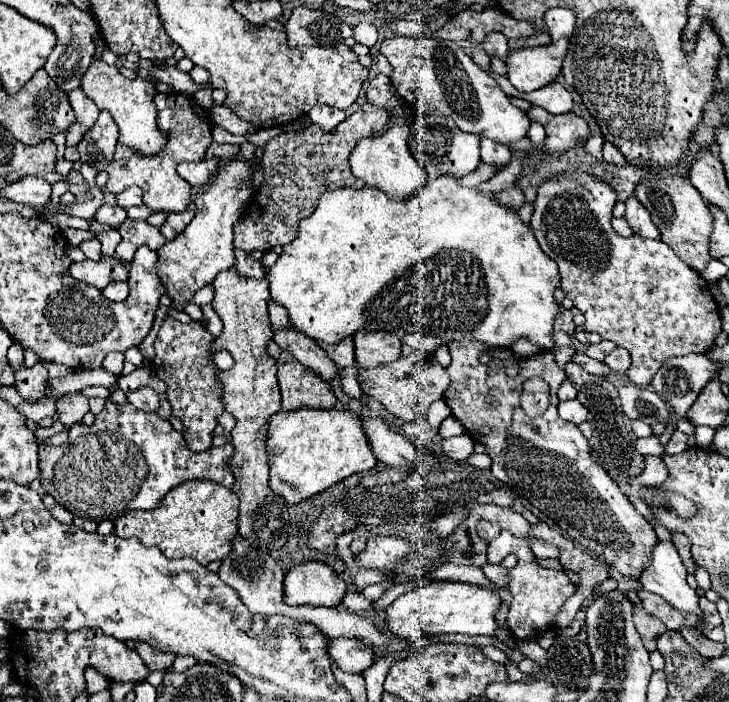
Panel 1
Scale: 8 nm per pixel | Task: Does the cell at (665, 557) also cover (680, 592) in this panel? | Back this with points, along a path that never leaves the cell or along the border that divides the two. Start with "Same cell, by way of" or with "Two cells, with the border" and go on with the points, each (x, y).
Same cell, by way of (669, 575)

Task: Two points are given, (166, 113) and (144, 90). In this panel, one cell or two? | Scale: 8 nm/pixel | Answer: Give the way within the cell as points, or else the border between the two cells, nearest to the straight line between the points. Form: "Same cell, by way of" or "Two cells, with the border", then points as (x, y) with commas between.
Two cells, with the border (159, 152), (167, 145), (168, 134), (161, 130), (158, 125), (157, 107), (154, 101), (158, 93)

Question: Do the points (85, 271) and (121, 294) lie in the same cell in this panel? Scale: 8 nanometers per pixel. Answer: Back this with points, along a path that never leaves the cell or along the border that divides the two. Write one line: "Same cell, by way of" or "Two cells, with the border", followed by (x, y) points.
Two cells, with the border (103, 291), (111, 282), (128, 281)

